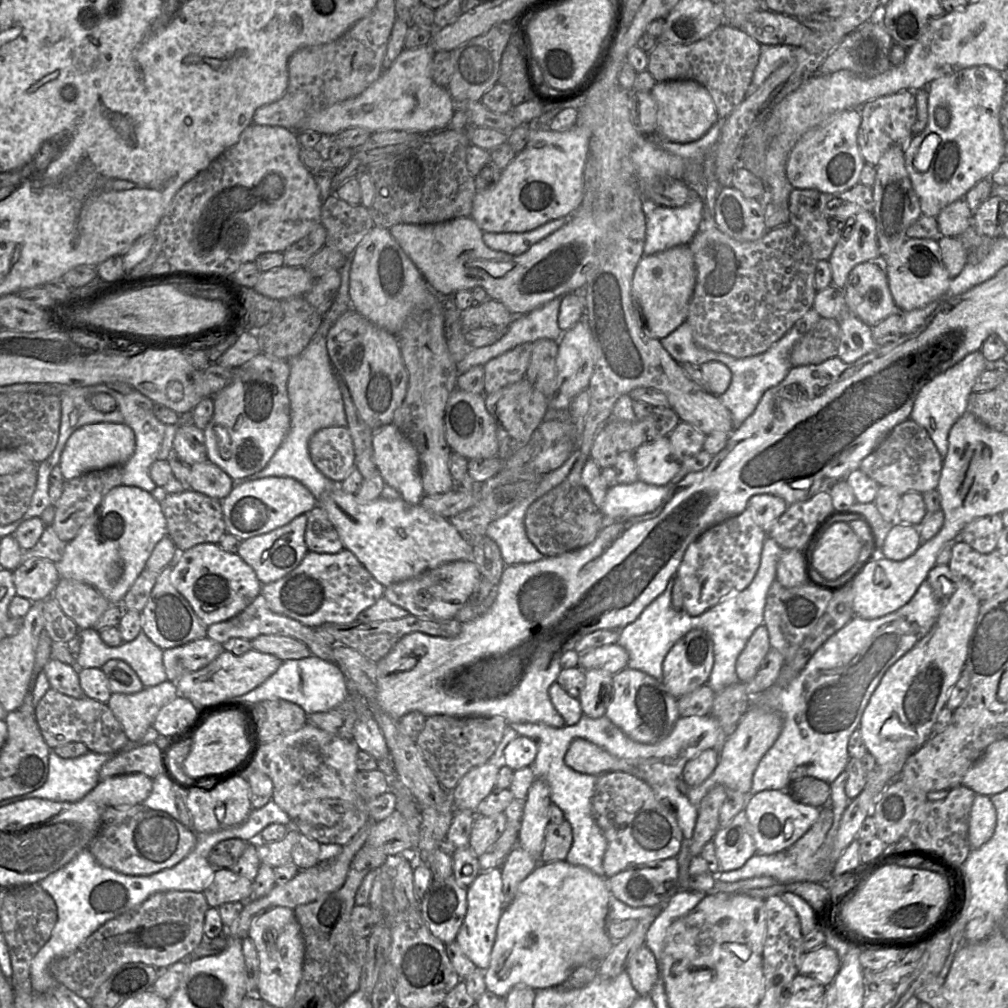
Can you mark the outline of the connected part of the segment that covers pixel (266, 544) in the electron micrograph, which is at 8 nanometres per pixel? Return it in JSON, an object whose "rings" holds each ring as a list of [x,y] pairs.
{"rings":[[[300,514],[279,528],[242,540],[237,554],[253,568],[262,584],[277,581],[294,570],[308,552],[305,542],[306,524],[307,514]]]}

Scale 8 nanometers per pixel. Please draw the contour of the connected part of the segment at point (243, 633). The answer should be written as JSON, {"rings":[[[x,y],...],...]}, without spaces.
{"rings":[[[260,593],[243,611],[225,621],[211,624],[207,627],[207,636],[221,644],[231,638],[239,637],[252,641],[260,635],[289,636],[303,642],[315,655],[325,661],[334,662],[333,644],[320,641],[315,635],[315,628],[308,627],[303,623],[278,614],[270,609],[262,593]]]}

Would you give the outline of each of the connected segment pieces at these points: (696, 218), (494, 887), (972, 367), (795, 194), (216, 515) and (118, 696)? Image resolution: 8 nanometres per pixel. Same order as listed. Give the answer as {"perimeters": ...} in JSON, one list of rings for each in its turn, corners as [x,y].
{"perimeters":[[[[697,188],[693,199],[681,207],[666,207],[644,200],[646,236],[643,255],[653,255],[688,244],[703,219],[703,201]]],[[[500,868],[481,871],[467,888],[467,912],[455,941],[476,968],[482,971],[485,971],[490,965],[491,952],[502,911],[503,891]]],[[[980,350],[965,356],[960,362],[925,384],[916,396],[910,418],[925,428],[942,460],[948,452],[948,436],[955,422],[966,412],[968,398],[976,379],[988,369],[988,362]]],[[[861,183],[840,193],[825,193],[816,189],[792,189],[788,199],[789,223],[794,225],[807,244],[811,248],[813,257],[816,260],[828,260],[836,243],[840,239],[842,232],[847,225],[847,221],[856,214],[869,211],[874,207],[872,187]]],[[[186,489],[181,493],[167,494],[160,502],[167,522],[167,535],[173,540],[179,552],[197,544],[216,543],[227,533],[222,511],[222,500]]],[[[166,680],[133,694],[112,693],[107,705],[121,723],[130,744],[137,744],[153,726],[159,710],[178,695],[176,682]]]]}

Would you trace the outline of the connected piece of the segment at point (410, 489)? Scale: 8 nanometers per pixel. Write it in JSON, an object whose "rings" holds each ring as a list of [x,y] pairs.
{"rings":[[[393,423],[383,425],[375,430],[372,438],[373,461],[385,484],[400,493],[401,498],[408,504],[419,504],[425,496],[420,474],[418,451],[399,428]]]}

